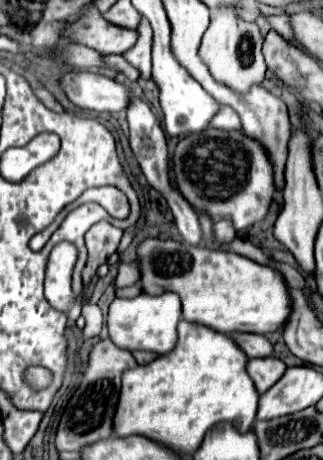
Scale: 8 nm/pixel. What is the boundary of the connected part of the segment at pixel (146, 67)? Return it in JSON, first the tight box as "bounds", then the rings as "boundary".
{"bounds":[124,16,152,78],"boundary":[[[142,16],[140,26],[136,26],[138,32],[138,40],[136,46],[132,46],[132,50],[128,50],[128,54],[124,54],[124,58],[136,66],[142,72],[142,78],[150,78],[150,52],[152,52],[152,28],[148,26],[148,18]]]}

